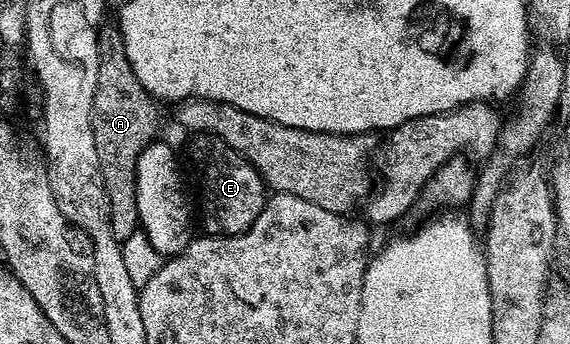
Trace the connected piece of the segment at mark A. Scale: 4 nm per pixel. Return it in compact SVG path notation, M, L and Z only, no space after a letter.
M104 25L99 28L99 68L97 69L97 93L93 97L93 141L97 145L99 168L103 174L103 184L107 186L107 196L111 202L111 228L115 238L122 241L128 239L139 226L137 213L137 161L141 153L156 138L155 130L159 127L160 104L143 88L141 81L137 81L137 73L133 73L133 65L129 65L129 57L125 53L123 34L118 26Z

